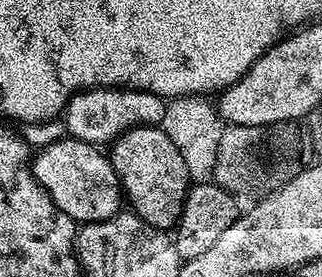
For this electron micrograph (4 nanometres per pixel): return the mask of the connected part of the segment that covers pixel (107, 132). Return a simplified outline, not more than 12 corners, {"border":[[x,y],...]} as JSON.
{"border":[[83,89],[68,100],[68,136],[107,146],[160,123],[165,98],[141,89]]}

